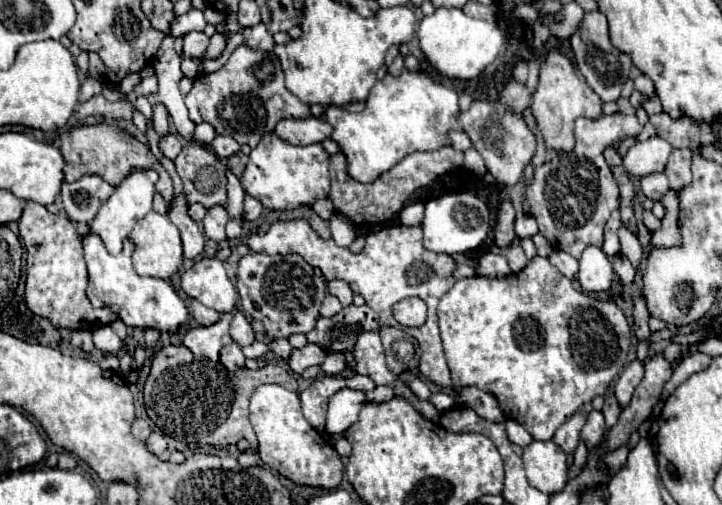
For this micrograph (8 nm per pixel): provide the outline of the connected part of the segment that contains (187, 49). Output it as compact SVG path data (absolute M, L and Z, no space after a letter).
M192 31L192 33L184 35L184 49L182 49L184 57L200 57L206 51L208 41L210 41L210 37L202 31Z

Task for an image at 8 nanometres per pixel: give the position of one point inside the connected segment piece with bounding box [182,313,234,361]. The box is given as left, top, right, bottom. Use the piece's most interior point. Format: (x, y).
(207, 341)

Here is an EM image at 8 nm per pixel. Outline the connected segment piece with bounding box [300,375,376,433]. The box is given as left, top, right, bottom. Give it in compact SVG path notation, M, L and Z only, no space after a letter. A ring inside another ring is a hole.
M332 375L332 377L320 377L314 379L310 387L306 387L300 393L300 401L302 401L302 411L306 421L316 429L316 431L324 431L326 425L326 413L328 413L328 401L334 397L334 393L338 393L340 389L354 389L354 391L370 391L374 389L374 381L370 377L364 375L354 375L354 377L340 377L340 375Z

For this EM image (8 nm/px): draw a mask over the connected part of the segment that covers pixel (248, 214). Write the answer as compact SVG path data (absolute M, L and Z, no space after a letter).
M246 195L244 197L244 219L254 221L254 219L260 217L260 213L262 213L262 203L258 199Z

